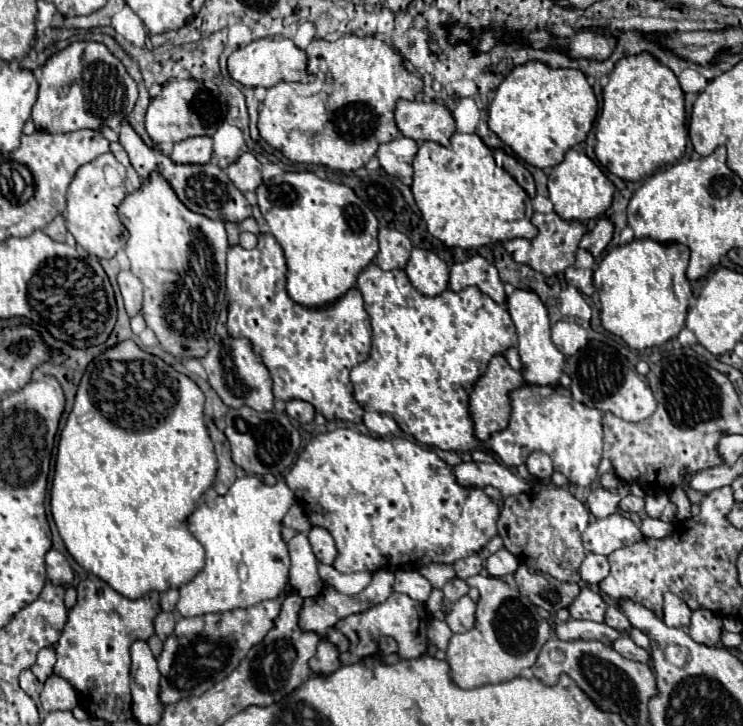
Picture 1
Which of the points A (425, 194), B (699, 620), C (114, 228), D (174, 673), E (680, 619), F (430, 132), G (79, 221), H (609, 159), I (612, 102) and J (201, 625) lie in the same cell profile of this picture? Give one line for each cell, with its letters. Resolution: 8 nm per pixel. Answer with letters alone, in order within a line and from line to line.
A
B
C G
D J
E
F
H I

